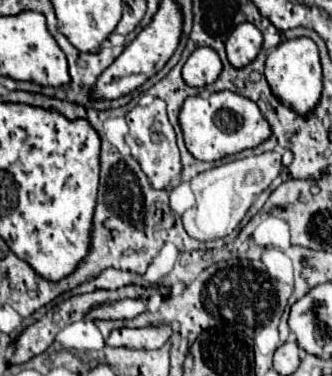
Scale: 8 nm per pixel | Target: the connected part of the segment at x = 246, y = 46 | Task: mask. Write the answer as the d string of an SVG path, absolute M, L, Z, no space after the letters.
M241 23L239 27L235 27L235 31L229 35L225 43L231 65L243 67L251 63L261 51L261 43L263 43L263 35L253 23Z

